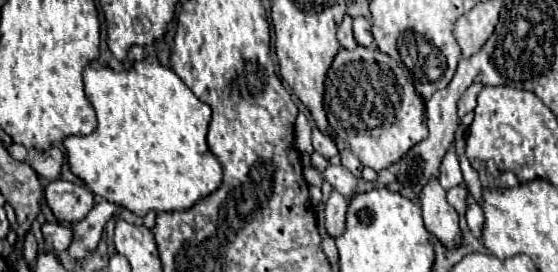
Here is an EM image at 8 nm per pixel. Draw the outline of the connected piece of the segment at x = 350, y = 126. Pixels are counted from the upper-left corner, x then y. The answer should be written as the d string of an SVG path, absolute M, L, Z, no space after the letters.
M356 47L354 51L340 49L334 57L328 73L326 73L326 93L324 93L324 109L334 133L348 143L352 153L362 161L362 165L380 171L396 163L406 155L410 147L420 143L428 129L424 123L424 101L416 95L414 85L406 79L404 71L396 65L394 59L380 51L370 51L366 47Z

